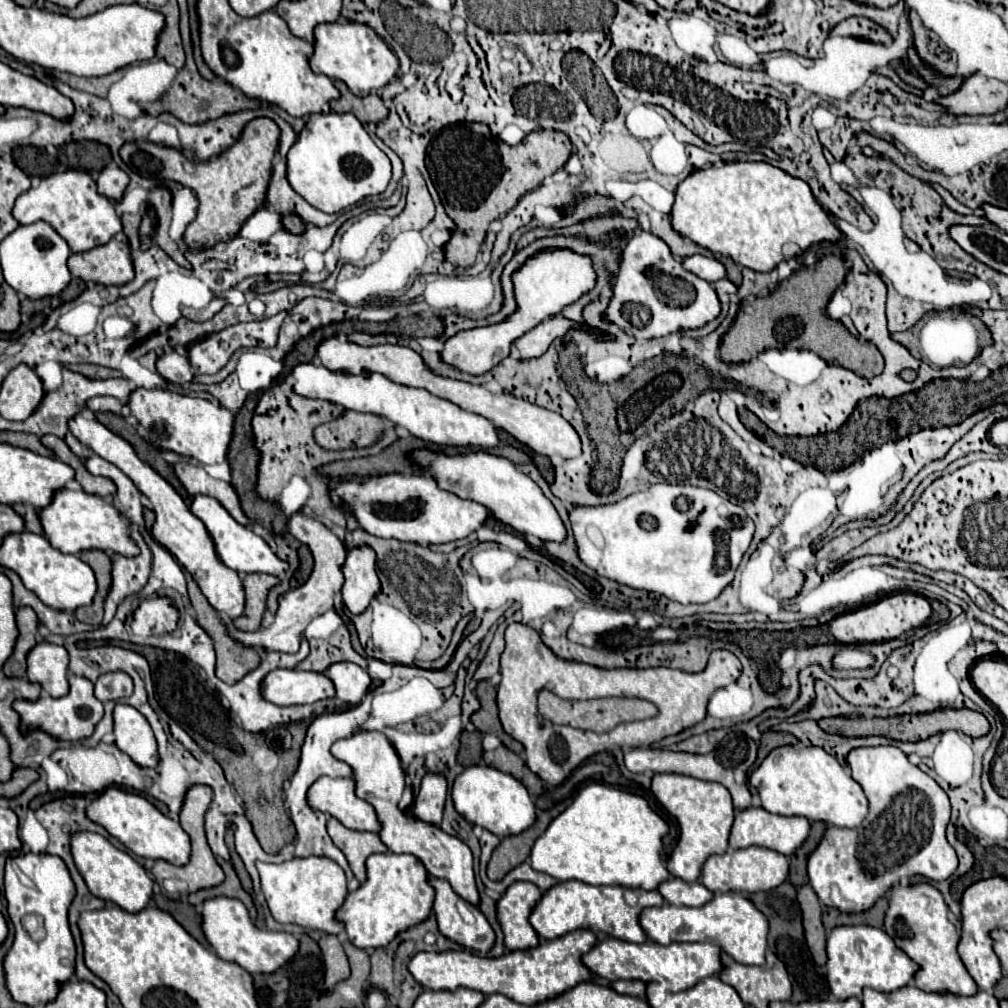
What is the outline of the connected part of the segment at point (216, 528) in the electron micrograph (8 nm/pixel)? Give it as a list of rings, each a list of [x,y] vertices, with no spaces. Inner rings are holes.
[[[198,495],[190,509],[200,521],[204,521],[206,529],[210,531],[210,535],[216,543],[216,549],[218,549],[218,555],[220,555],[222,563],[228,565],[230,569],[234,569],[238,573],[268,573],[268,575],[282,575],[288,569],[288,563],[282,561],[260,535],[256,535],[252,529],[240,525],[226,511],[226,507],[220,501],[216,501],[214,497]]]

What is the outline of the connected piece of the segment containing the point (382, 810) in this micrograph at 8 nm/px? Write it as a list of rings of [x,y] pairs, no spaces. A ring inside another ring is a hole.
[[[360,731],[352,737],[336,741],[332,745],[332,753],[334,757],[338,757],[340,761],[346,761],[354,769],[356,793],[374,805],[378,819],[382,821],[382,831],[380,831],[382,843],[392,853],[416,855],[426,865],[432,877],[448,881],[462,899],[466,899],[472,905],[480,905],[480,893],[474,879],[474,867],[472,867],[474,859],[472,859],[470,847],[462,843],[460,839],[444,833],[440,827],[426,825],[398,807],[400,793],[404,791],[406,783],[404,783],[400,757],[396,749],[390,745],[390,741],[386,739],[386,735],[378,731]]]

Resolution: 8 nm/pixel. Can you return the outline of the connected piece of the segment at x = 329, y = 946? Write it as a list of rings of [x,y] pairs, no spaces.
[[[324,935],[318,941],[318,945],[324,953],[324,965],[326,965],[324,989],[326,993],[330,993],[338,981],[344,981],[346,977],[350,977],[350,967],[348,967],[346,953],[342,949],[342,943],[338,941],[336,935]]]

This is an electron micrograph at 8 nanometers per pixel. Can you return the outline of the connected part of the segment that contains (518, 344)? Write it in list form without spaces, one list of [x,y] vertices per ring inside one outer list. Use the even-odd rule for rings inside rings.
[[[548,317],[548,319],[540,321],[534,329],[530,329],[526,335],[516,339],[510,355],[516,359],[540,357],[548,351],[548,347],[552,345],[552,341],[556,337],[562,337],[574,325],[578,325],[578,323],[564,319],[564,317]]]

